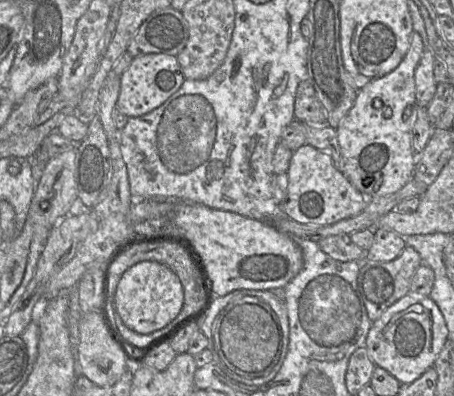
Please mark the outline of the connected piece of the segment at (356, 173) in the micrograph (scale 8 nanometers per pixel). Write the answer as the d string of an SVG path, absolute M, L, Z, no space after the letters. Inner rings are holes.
M413 32L408 52L397 68L360 88L354 105L336 127L343 160L343 174L367 198L393 194L413 176L415 69L425 48L426 43L420 34Z

